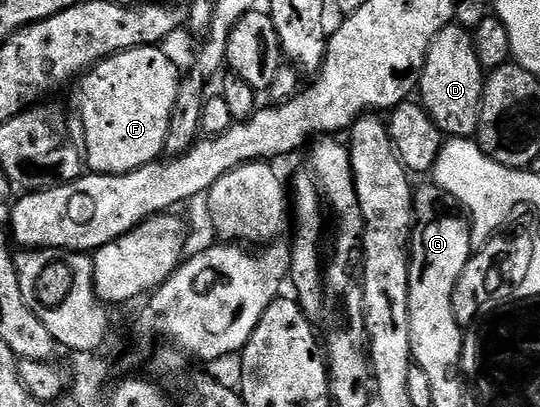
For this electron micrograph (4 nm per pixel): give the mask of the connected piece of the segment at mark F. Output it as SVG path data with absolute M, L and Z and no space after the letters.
M137 46L133 50L124 50L118 54L113 54L109 58L103 59L97 63L88 72L80 75L76 79L73 90L73 106L77 109L77 118L81 121L81 134L85 137L85 146L83 142L83 162L86 167L94 174L126 174L132 170L138 170L140 166L146 166L149 162L158 161L165 150L165 141L167 140L167 128L171 120L171 112L175 108L175 96L181 87L182 75L177 74L177 66L161 51L157 46Z

